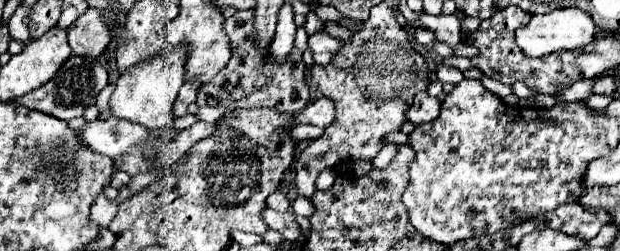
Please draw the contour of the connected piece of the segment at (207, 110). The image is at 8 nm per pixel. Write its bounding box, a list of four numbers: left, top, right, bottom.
[196,106,229,123]

